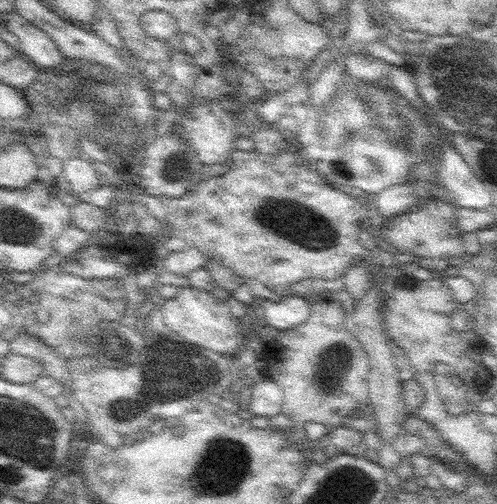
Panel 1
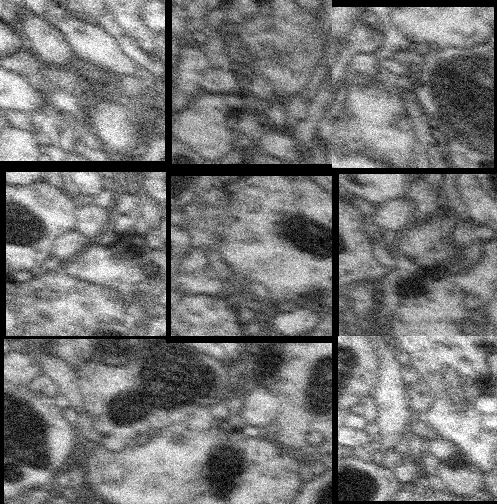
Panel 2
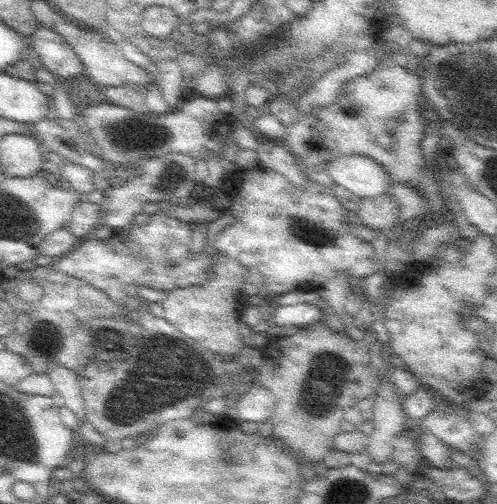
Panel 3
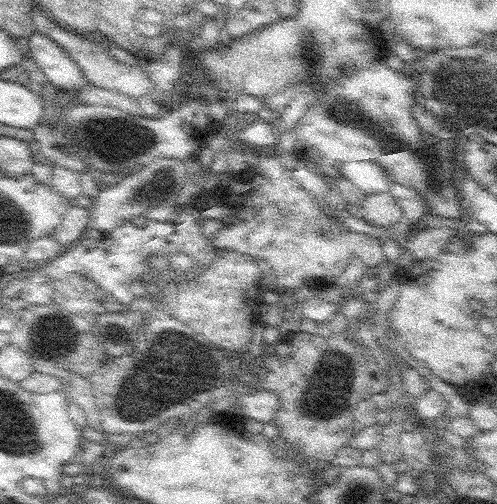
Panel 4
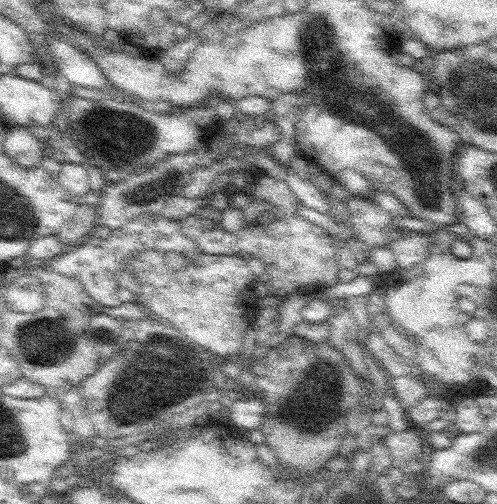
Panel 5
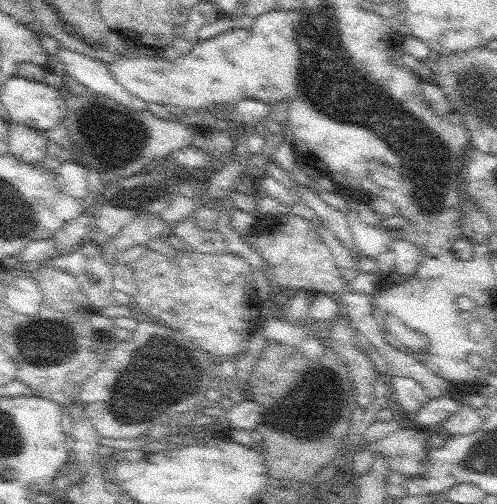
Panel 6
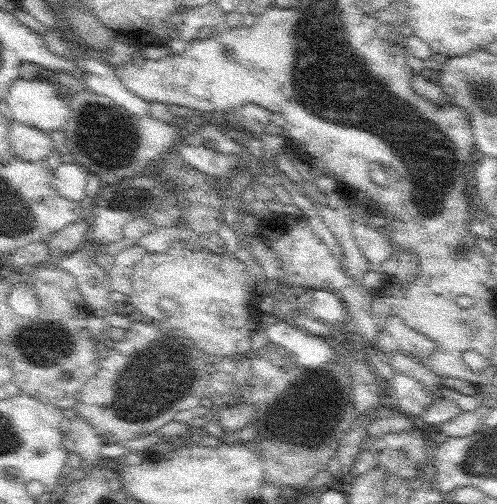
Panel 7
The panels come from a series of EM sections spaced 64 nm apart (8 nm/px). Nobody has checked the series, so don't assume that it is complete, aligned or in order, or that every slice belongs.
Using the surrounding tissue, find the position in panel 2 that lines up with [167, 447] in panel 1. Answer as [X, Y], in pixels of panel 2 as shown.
[165, 447]

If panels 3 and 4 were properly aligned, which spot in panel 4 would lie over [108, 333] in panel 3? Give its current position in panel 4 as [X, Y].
[117, 329]

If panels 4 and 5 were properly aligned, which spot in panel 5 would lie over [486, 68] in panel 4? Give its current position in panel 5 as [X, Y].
[495, 64]

